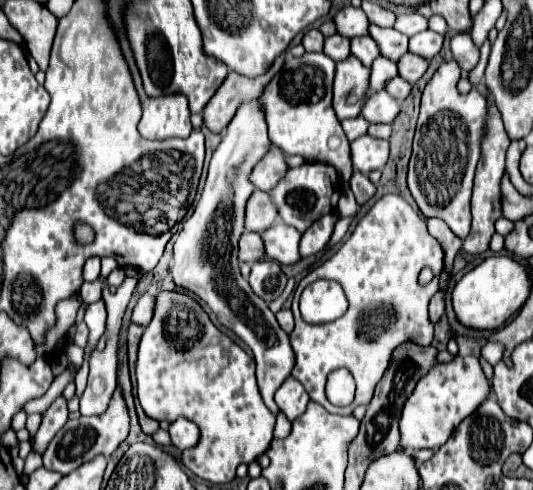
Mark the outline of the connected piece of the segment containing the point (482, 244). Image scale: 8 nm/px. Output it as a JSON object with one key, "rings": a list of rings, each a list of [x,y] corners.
{"rings":[[[489,104],[489,120],[487,120],[487,136],[481,146],[481,160],[477,164],[477,174],[475,174],[475,186],[473,186],[473,198],[471,198],[471,214],[473,214],[473,224],[469,236],[463,240],[463,250],[467,254],[483,254],[489,250],[491,236],[495,234],[495,222],[501,216],[501,176],[505,174],[505,152],[509,148],[509,136],[503,128],[501,114],[499,110]]]}

